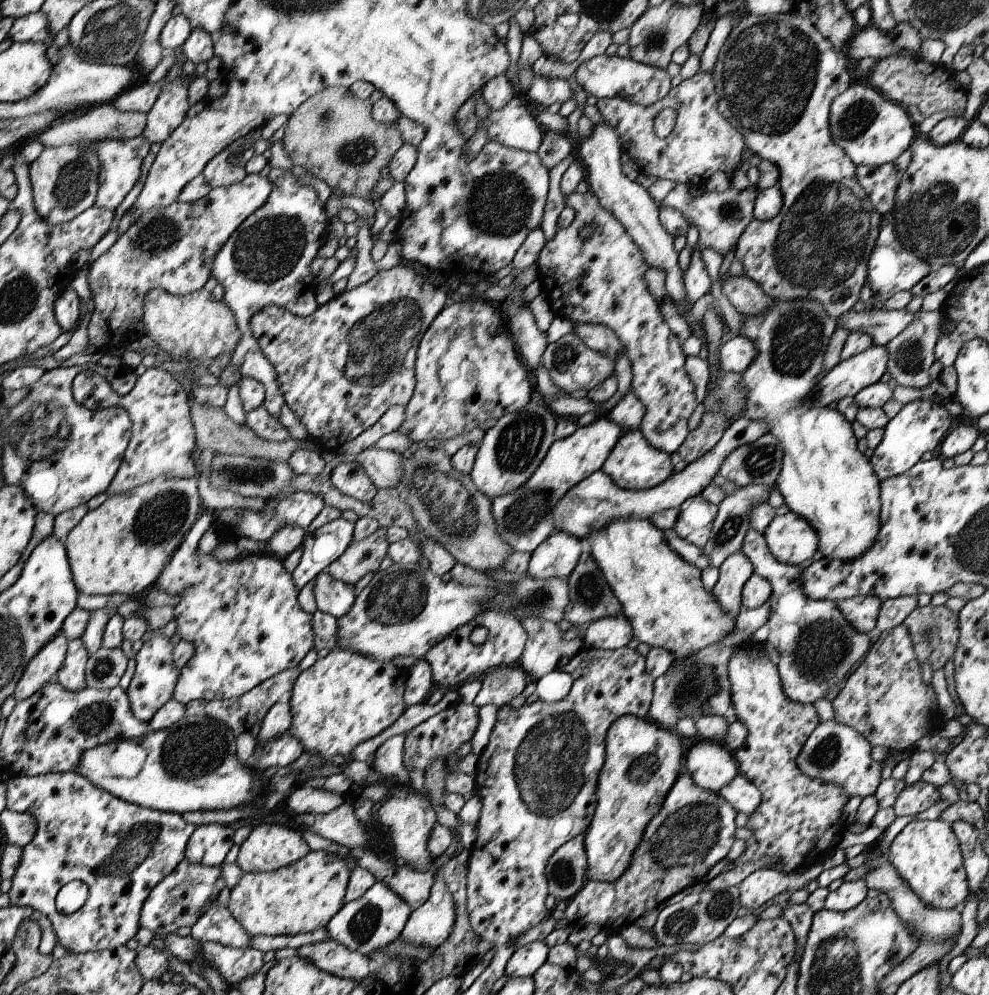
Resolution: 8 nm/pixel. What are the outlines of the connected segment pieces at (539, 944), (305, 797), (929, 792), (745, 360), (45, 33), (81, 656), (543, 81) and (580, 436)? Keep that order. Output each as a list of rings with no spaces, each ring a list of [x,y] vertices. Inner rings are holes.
[[[543,941],[530,942],[525,946],[520,946],[512,954],[508,966],[506,966],[506,976],[509,977],[530,977],[533,976],[542,964],[548,960],[550,948]]]
[[[304,784],[296,787],[285,800],[288,806],[296,814],[329,814],[346,804],[345,794],[329,792],[323,788],[313,788]]]
[[[918,781],[906,786],[893,806],[896,817],[916,817],[943,800],[938,787]]]
[[[740,335],[720,345],[719,350],[718,360],[724,372],[744,372],[758,354],[752,340]]]
[[[41,11],[14,20],[9,36],[13,42],[18,43],[42,42],[50,45],[53,40],[48,18]]]
[[[82,639],[69,641],[64,664],[58,671],[57,682],[62,684],[62,688],[73,693],[85,690],[85,687],[88,686],[85,668],[88,664],[89,655]]]
[[[534,74],[534,82],[527,92],[528,96],[541,108],[547,108],[556,102],[563,105],[575,96],[568,81],[556,78],[556,76],[546,78],[538,74]]]
[[[601,414],[592,424],[578,427],[571,436],[555,440],[540,466],[522,486],[510,494],[492,499],[492,518],[501,531],[502,542],[514,551],[532,554],[555,532],[556,522],[552,518],[552,510],[558,506],[558,502],[564,500],[570,488],[602,468],[623,434],[624,431],[616,422]]]

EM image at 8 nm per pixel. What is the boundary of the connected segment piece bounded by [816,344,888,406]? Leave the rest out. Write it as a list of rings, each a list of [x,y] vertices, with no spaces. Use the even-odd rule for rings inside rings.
[[[872,344],[868,350],[841,360],[816,384],[816,402],[820,406],[830,406],[842,398],[856,397],[862,388],[879,382],[887,366],[886,346]]]

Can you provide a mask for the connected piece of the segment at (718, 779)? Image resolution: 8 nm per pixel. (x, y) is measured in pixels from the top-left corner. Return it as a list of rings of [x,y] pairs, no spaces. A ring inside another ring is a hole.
[[[699,740],[685,753],[684,764],[689,776],[700,788],[719,793],[740,773],[738,762],[724,745],[710,740]]]

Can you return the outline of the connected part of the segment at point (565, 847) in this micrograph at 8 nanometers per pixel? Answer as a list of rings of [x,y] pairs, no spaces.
[[[578,834],[562,844],[546,864],[548,893],[557,902],[568,902],[582,890],[587,880],[585,836]]]

